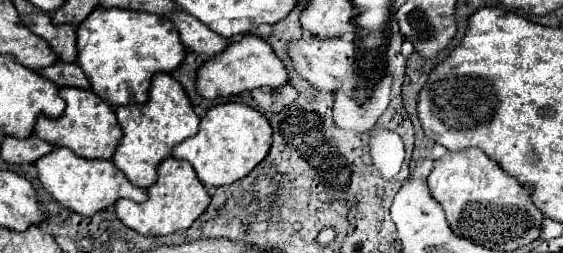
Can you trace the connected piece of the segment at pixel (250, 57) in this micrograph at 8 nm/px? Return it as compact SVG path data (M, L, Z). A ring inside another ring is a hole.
M253 34L245 36L241 42L231 42L219 56L207 60L197 72L197 92L209 100L215 100L221 96L225 98L237 96L263 86L279 88L279 86L285 86L287 82L289 82L289 74L285 64L275 56L273 48L263 38Z

